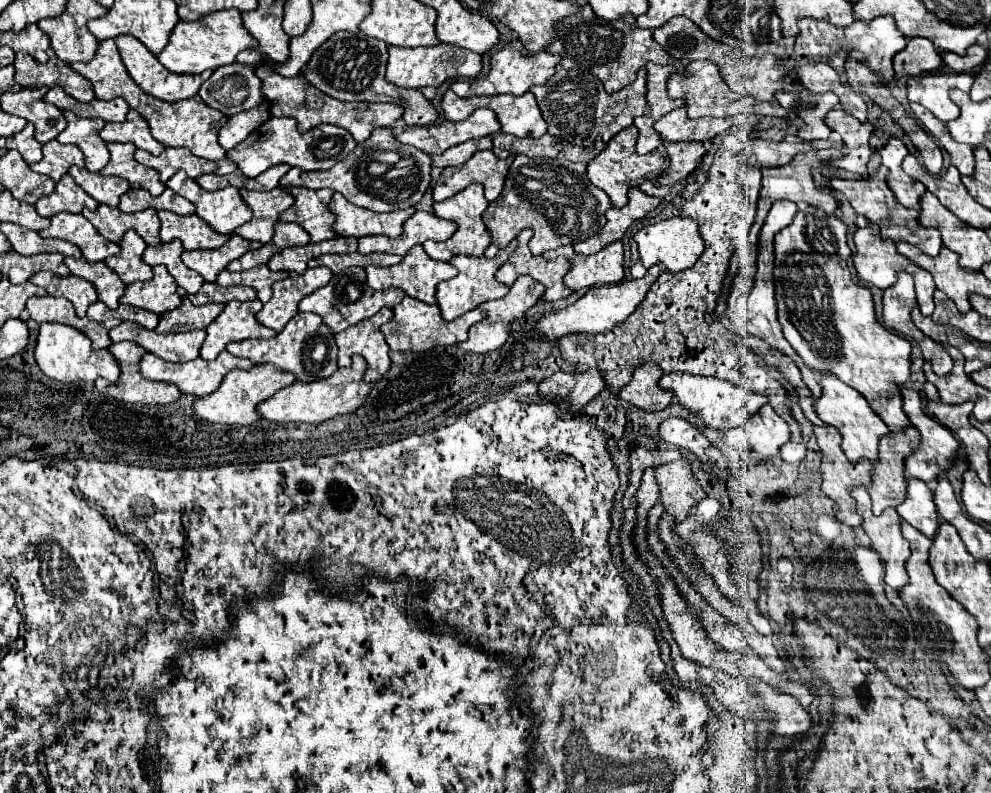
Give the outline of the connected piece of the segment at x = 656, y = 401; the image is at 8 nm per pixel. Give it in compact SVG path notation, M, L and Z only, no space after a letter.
M656 364L638 366L634 370L632 380L620 390L620 398L642 408L644 412L664 410L672 400L672 392L662 390L658 386L660 376L662 376L662 370L658 370Z

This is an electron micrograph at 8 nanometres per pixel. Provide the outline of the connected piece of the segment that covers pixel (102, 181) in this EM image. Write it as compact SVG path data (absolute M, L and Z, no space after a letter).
M72 166L68 170L68 174L76 180L78 186L82 186L94 200L98 200L100 204L108 204L108 206L118 206L120 196L124 192L128 192L128 182L124 178L116 178L116 176L102 176L102 174L94 174L86 168L76 168Z

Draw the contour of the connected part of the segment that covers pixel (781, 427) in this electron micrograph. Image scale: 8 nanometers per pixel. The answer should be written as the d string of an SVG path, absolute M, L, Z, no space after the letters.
M768 406L768 412L764 414L764 428L754 424L752 420L750 420L750 424L752 424L750 446L752 446L752 450L762 452L766 458L776 456L780 444L788 442L788 438L790 438L790 430L788 430L786 422L780 420L776 416L776 412L770 410L770 406Z

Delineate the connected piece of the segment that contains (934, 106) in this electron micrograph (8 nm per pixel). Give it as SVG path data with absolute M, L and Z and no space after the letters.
M924 74L908 80L908 100L922 104L942 122L950 122L958 118L960 110L950 100L948 90L958 88L962 92L970 92L972 82L972 74Z

